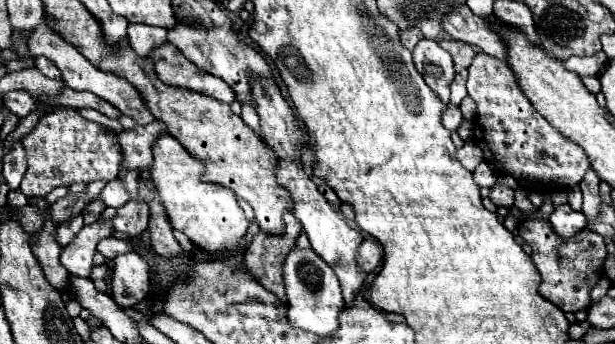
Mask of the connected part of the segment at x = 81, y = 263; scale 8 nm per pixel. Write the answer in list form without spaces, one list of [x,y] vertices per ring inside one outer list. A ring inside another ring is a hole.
[[[96,221],[92,225],[84,225],[82,231],[66,245],[60,253],[60,263],[68,269],[70,275],[90,277],[94,267],[92,257],[96,253],[98,241],[110,237],[114,233],[112,221]]]

